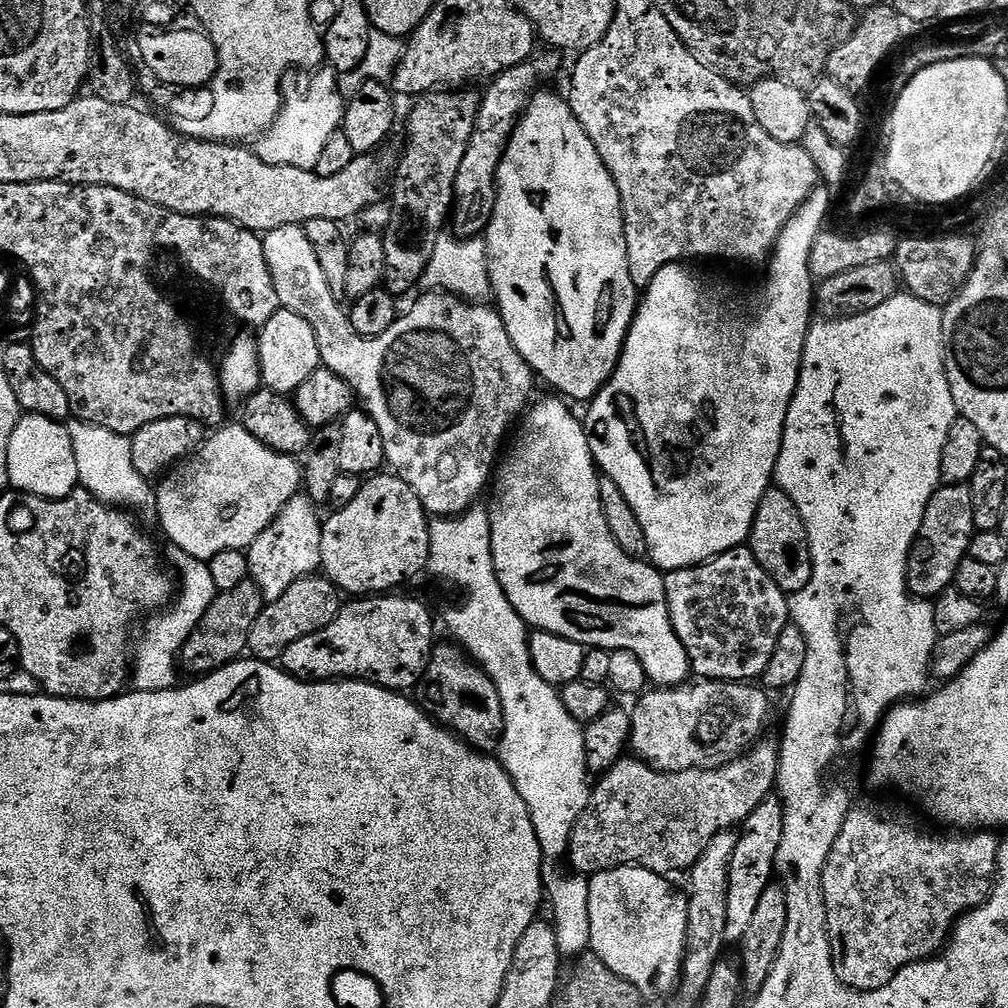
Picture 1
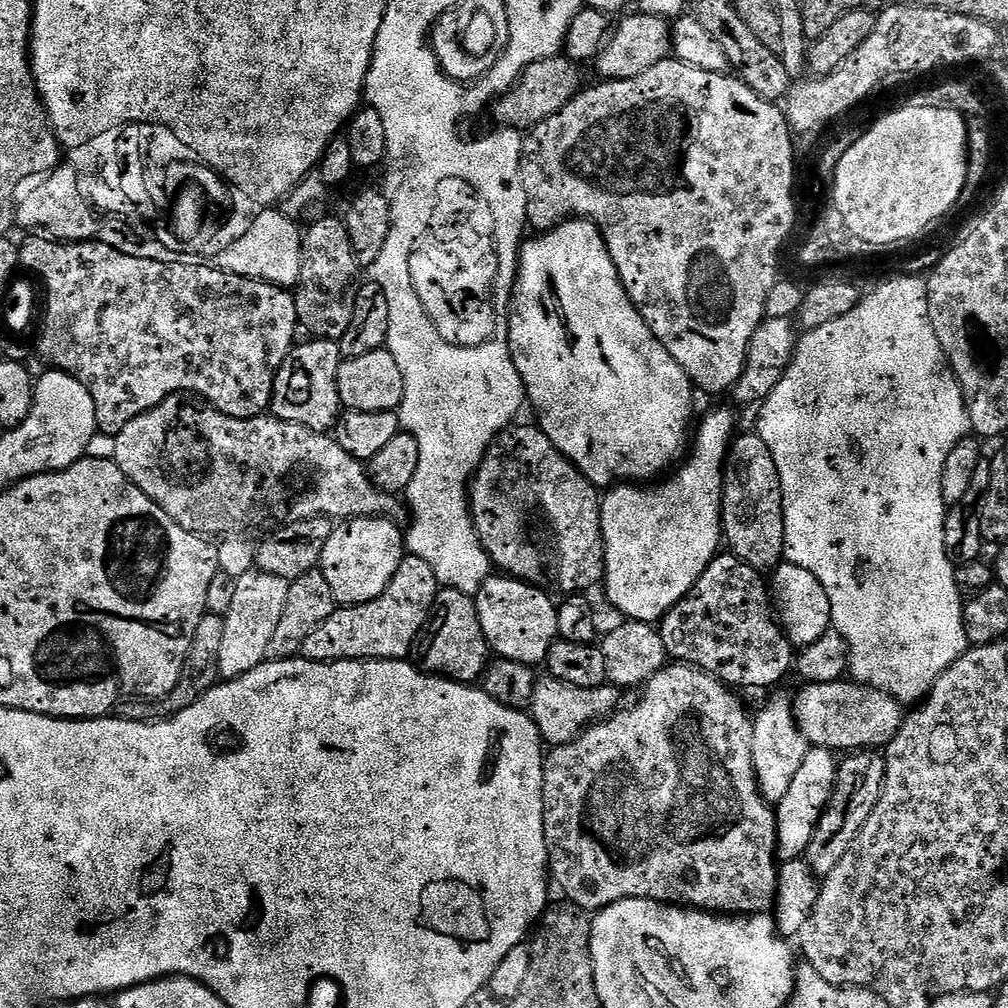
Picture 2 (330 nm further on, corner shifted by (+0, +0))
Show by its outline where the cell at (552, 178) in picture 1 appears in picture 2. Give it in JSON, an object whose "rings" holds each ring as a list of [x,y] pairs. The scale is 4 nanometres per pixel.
{"rings":[[[562,220],[543,234],[536,234],[533,240],[528,238],[523,241],[518,257],[516,283],[512,285],[512,303],[508,305],[508,345],[514,366],[526,389],[527,403],[533,404],[540,415],[538,427],[544,431],[546,438],[550,438],[550,442],[554,442],[556,449],[597,488],[607,490],[621,482],[648,482],[653,478],[663,477],[685,455],[690,444],[690,425],[693,423],[692,379],[686,374],[686,370],[682,370],[682,366],[678,366],[678,362],[674,362],[674,358],[670,358],[666,346],[662,346],[662,342],[654,338],[650,326],[632,305],[631,298],[622,286],[618,270],[610,258],[610,250],[600,233],[600,227],[592,220]]]}

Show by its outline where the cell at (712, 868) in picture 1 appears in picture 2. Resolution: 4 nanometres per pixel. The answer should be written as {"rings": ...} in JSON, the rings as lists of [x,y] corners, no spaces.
{"rings":[[[776,696],[760,713],[755,713],[752,722],[752,757],[756,781],[764,801],[775,806],[782,802],[782,798],[786,798],[786,793],[790,791],[790,785],[794,783],[794,777],[802,767],[809,747],[808,739],[796,725],[794,704],[789,697],[787,700],[784,696]]]}

